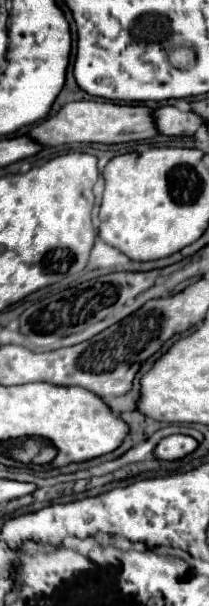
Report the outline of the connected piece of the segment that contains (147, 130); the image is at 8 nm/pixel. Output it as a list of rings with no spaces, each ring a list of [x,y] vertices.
[[[88,100],[76,101],[64,105],[54,117],[46,119],[30,131],[30,137],[40,141],[46,147],[64,145],[64,143],[126,143],[138,139],[150,139],[160,135],[154,125],[154,109],[146,105],[116,105],[113,101]]]

